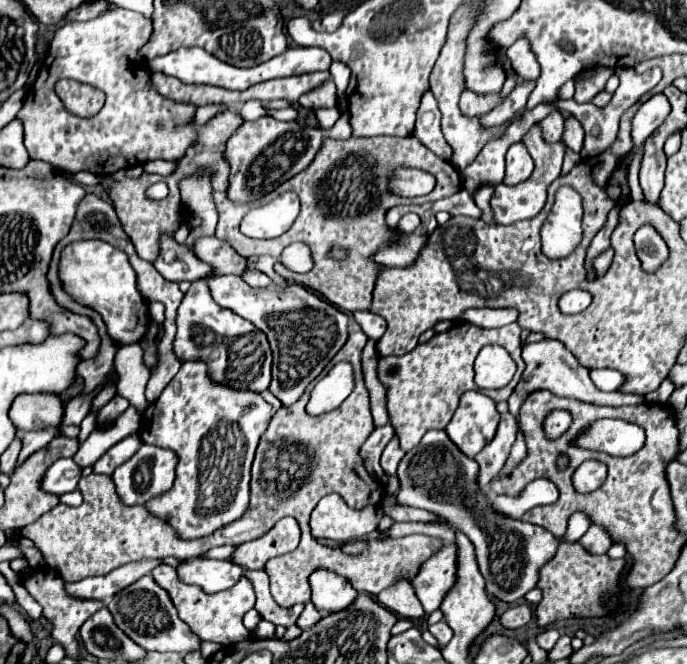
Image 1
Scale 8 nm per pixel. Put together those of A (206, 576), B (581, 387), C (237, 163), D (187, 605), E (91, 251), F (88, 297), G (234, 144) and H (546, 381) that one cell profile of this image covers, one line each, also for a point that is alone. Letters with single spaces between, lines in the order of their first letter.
A
B H
C G
D
E F

